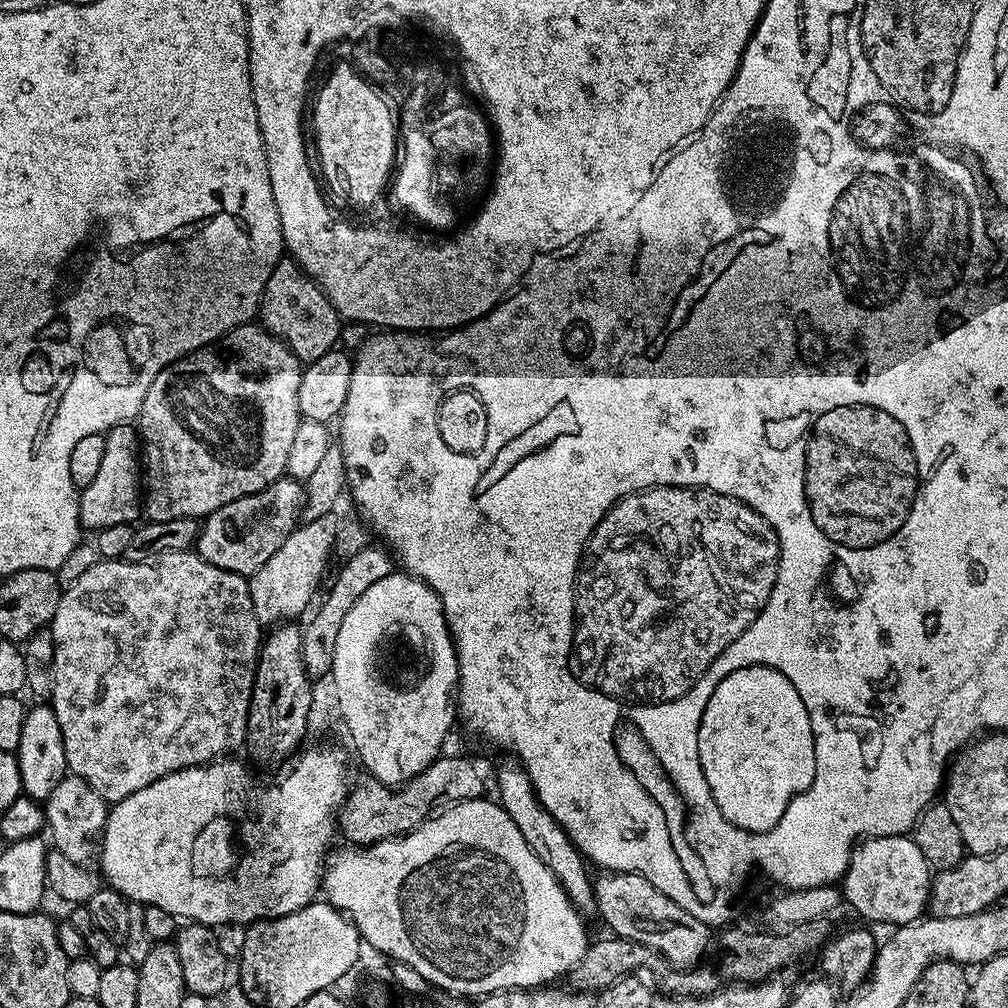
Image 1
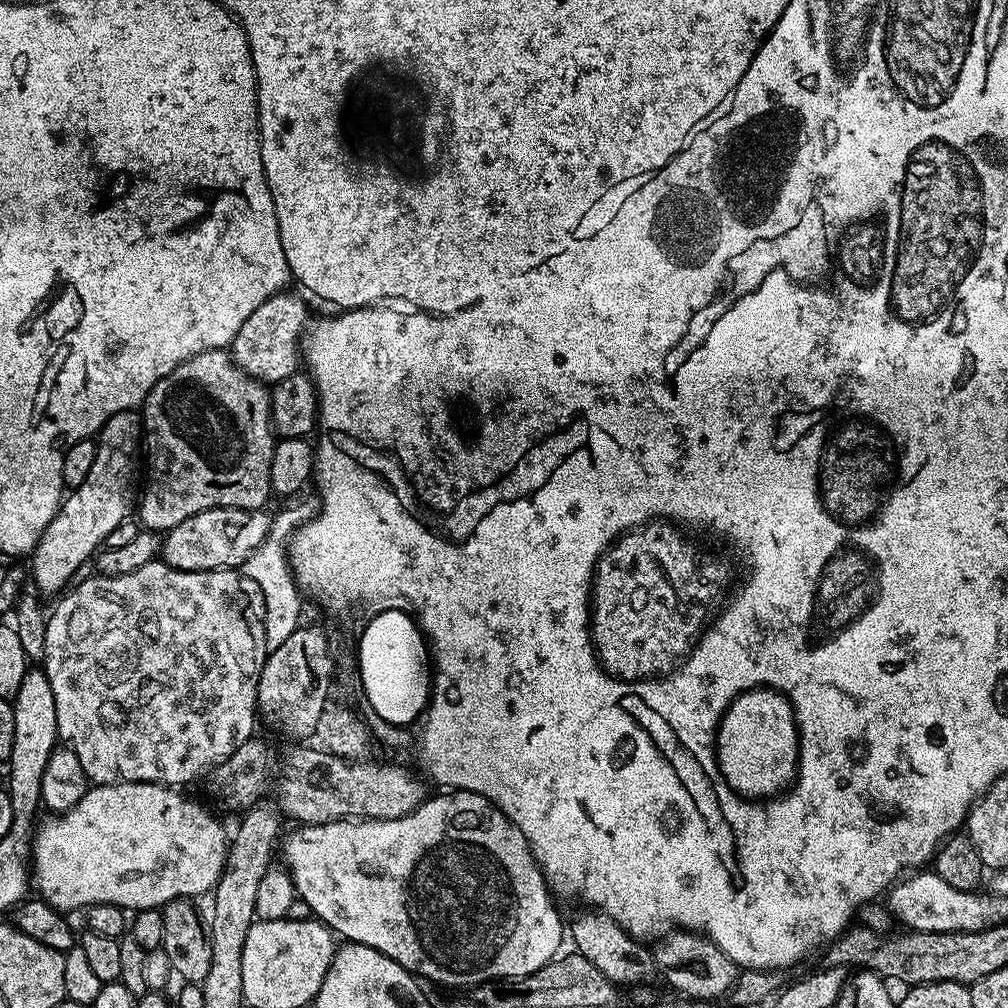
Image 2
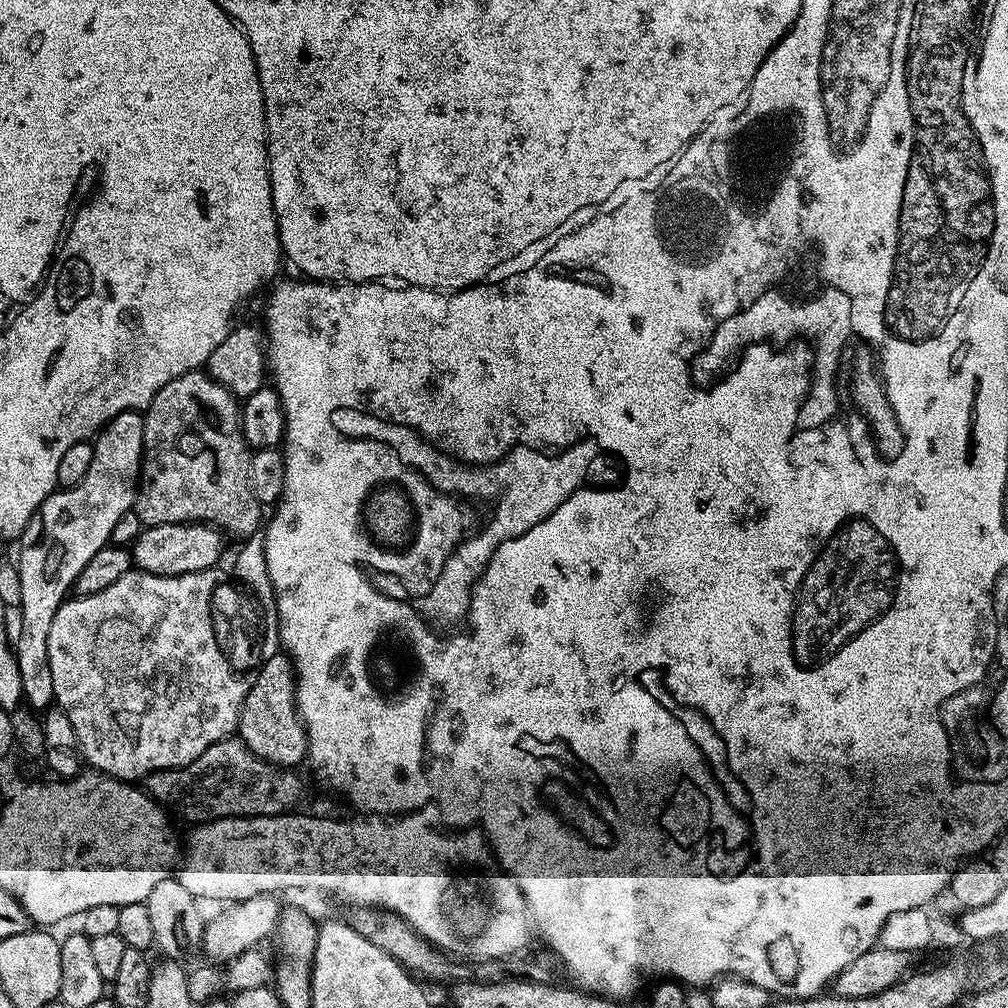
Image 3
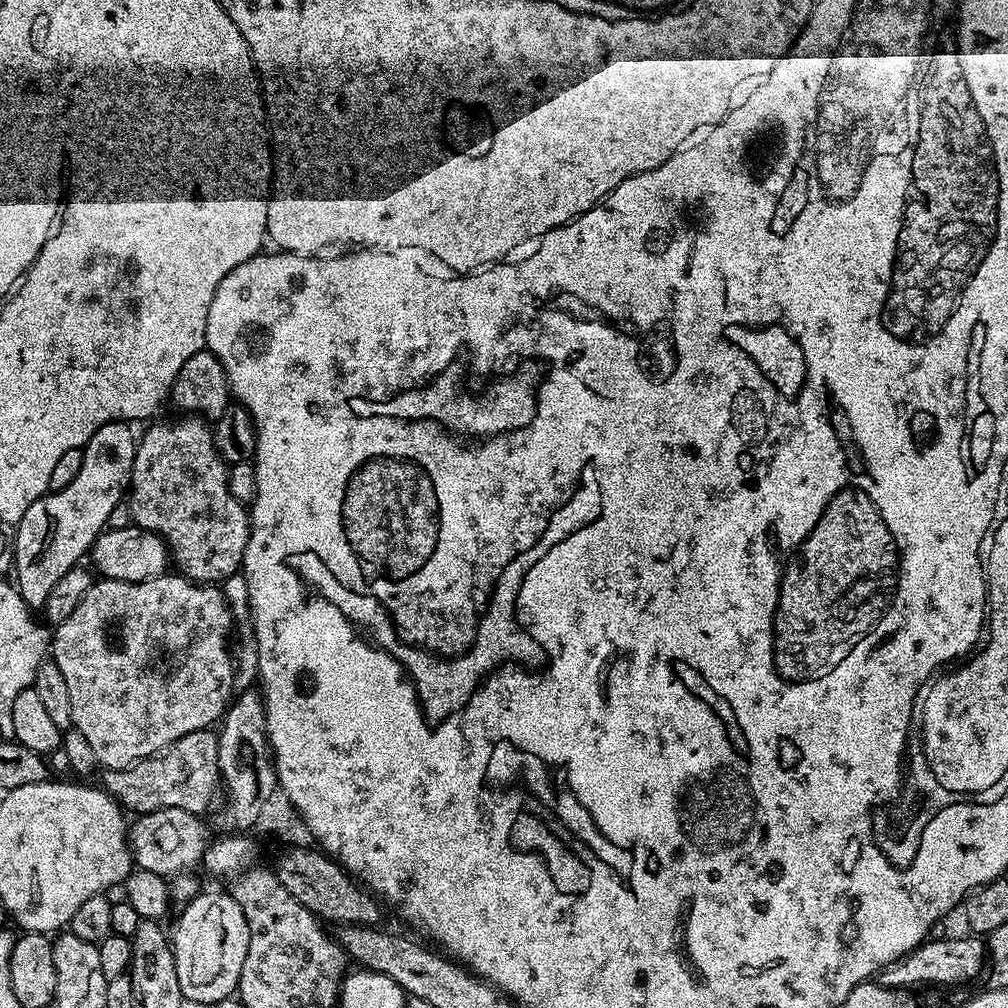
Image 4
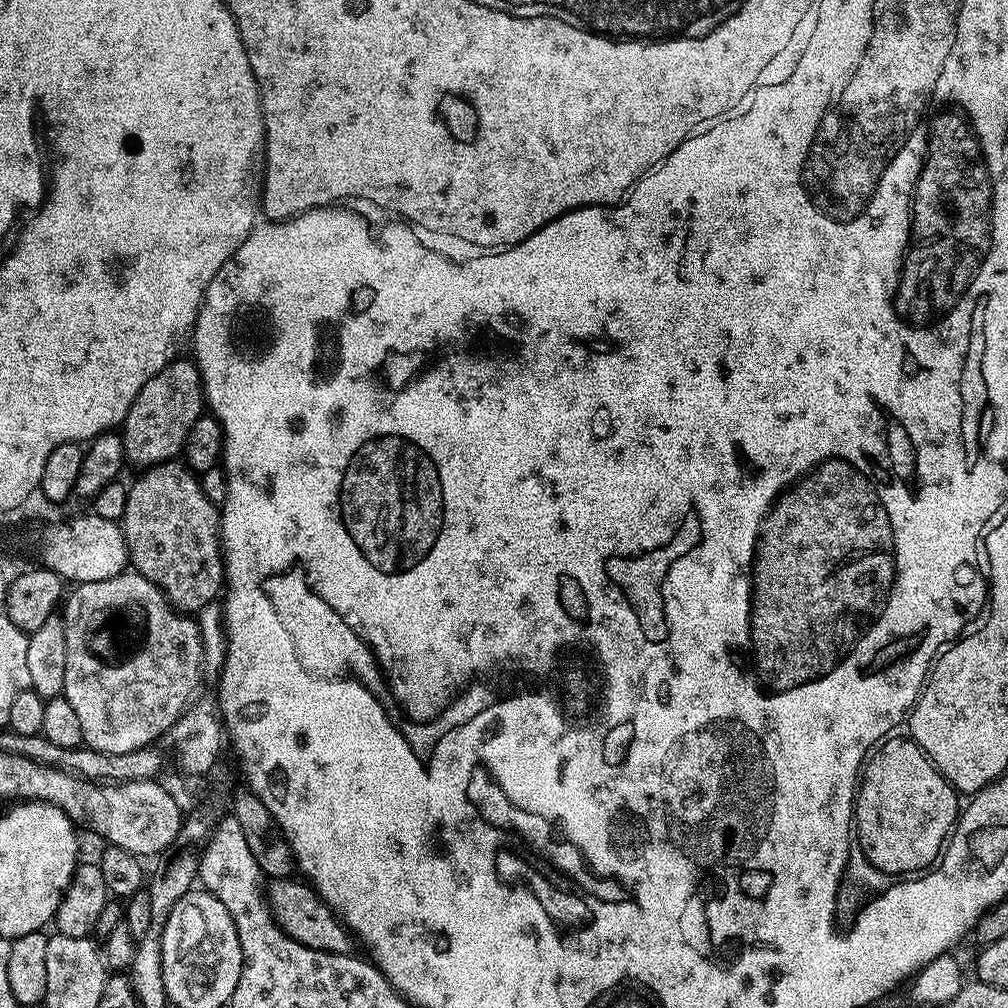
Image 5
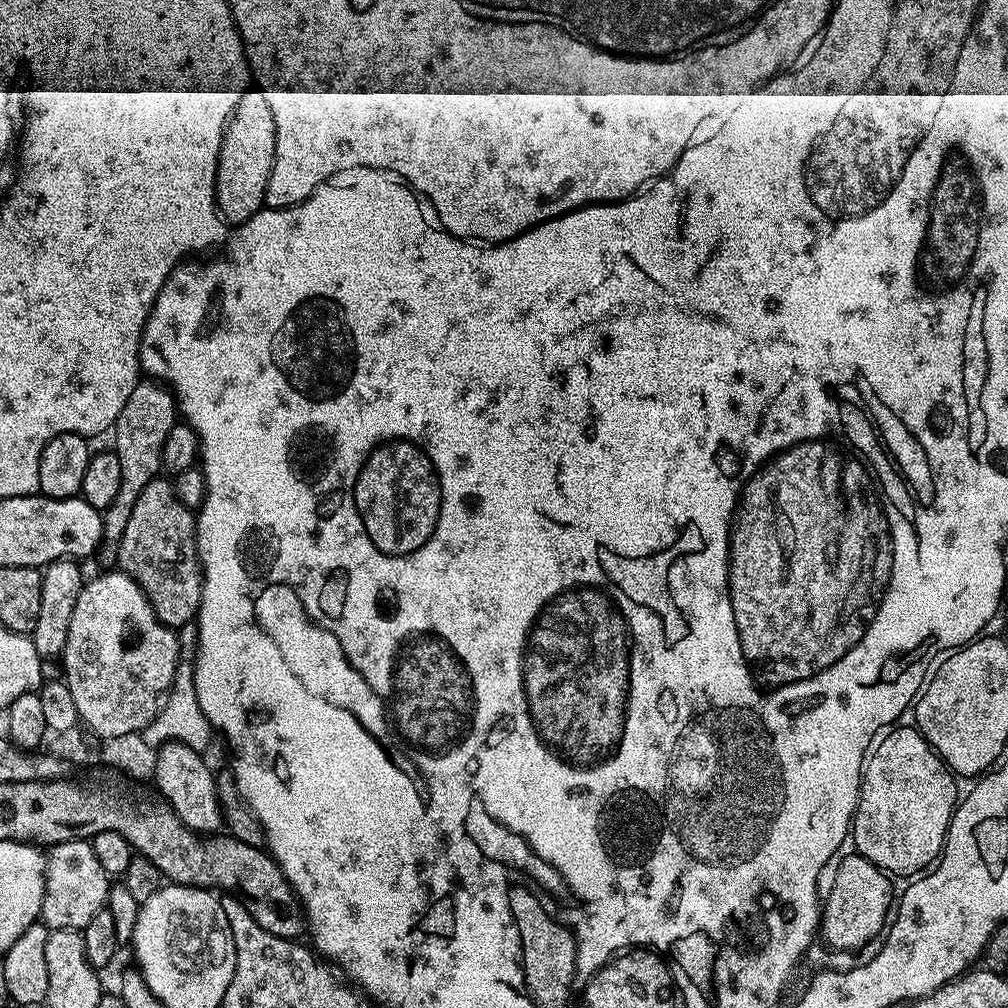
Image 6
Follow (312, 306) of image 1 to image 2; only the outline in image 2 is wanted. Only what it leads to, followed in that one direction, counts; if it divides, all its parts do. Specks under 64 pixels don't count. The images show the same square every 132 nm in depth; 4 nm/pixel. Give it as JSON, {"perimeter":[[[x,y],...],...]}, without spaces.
{"perimeter":[[[292,290],[276,292],[242,322],[242,330],[238,330],[230,345],[232,359],[246,374],[274,386],[301,367],[302,341],[309,323],[310,315],[302,297],[295,296]]]}

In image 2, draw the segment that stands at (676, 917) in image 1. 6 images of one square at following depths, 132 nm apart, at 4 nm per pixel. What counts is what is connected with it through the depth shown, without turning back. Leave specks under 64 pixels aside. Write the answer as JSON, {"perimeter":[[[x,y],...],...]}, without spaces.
{"perimeter":[[[672,930],[661,935],[654,944],[654,955],[659,971],[674,987],[681,997],[689,1000],[710,1002],[727,997],[728,991],[736,985],[741,969],[725,952],[707,936],[687,930]]]}

